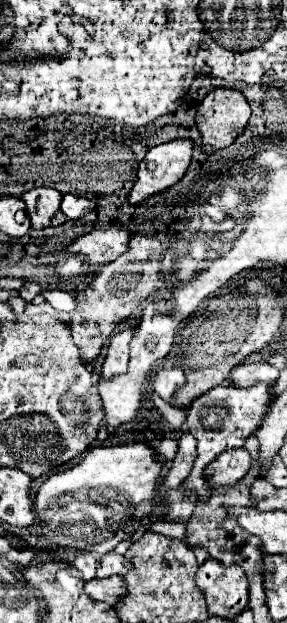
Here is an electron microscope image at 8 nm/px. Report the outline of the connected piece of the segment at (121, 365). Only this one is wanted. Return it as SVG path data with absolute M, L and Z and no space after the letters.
M123 330L123 332L117 332L115 336L111 336L111 344L109 344L107 358L103 362L103 372L101 372L103 380L127 372L131 334L133 334L131 330Z

